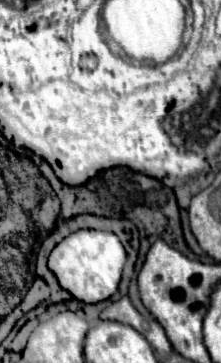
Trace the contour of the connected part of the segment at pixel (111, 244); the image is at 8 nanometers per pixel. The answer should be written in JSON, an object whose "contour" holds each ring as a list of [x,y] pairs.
{"contour":[[[80,229],[64,237],[48,255],[48,269],[56,275],[62,289],[84,303],[98,303],[112,297],[118,289],[122,267],[126,263],[126,251],[114,233]]]}

